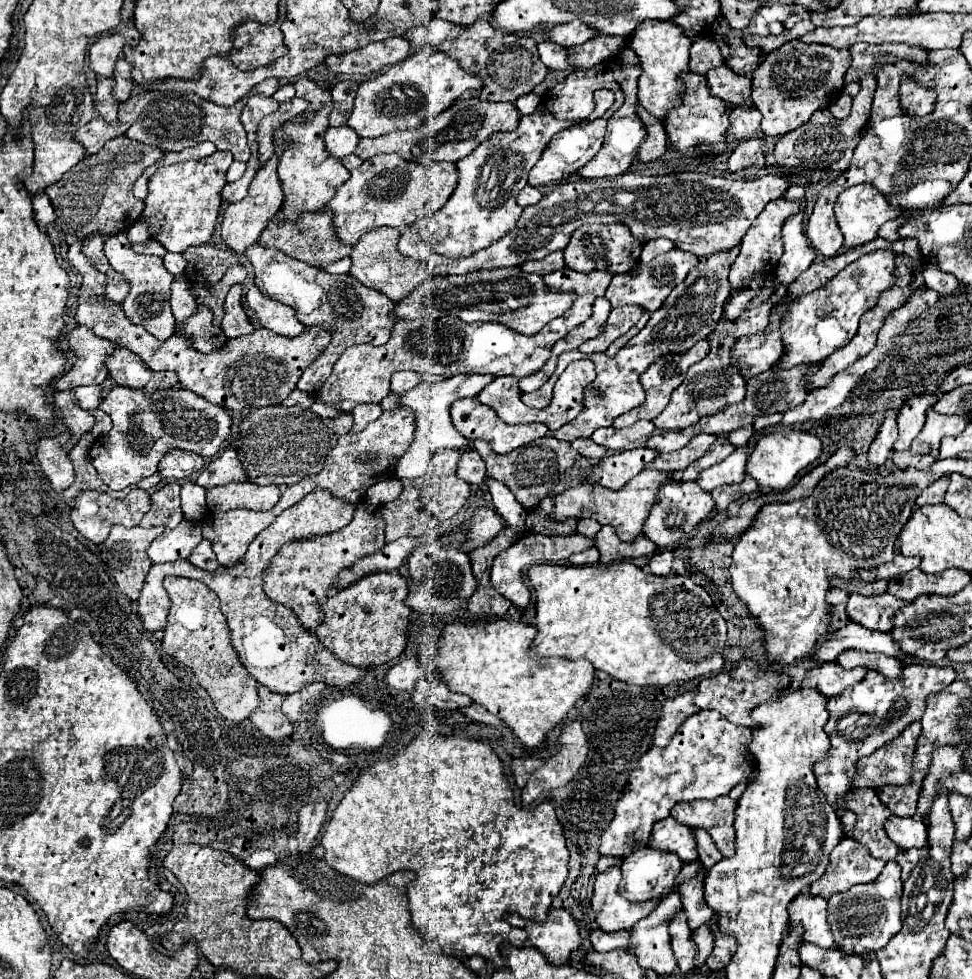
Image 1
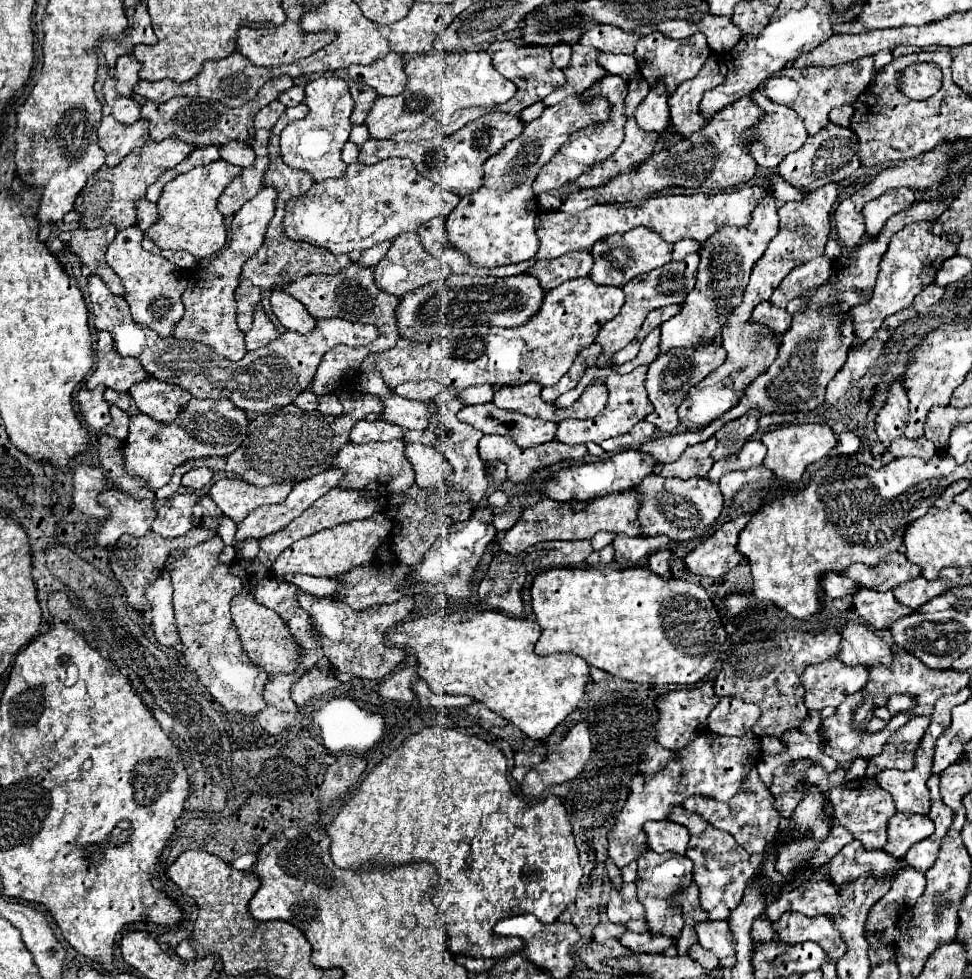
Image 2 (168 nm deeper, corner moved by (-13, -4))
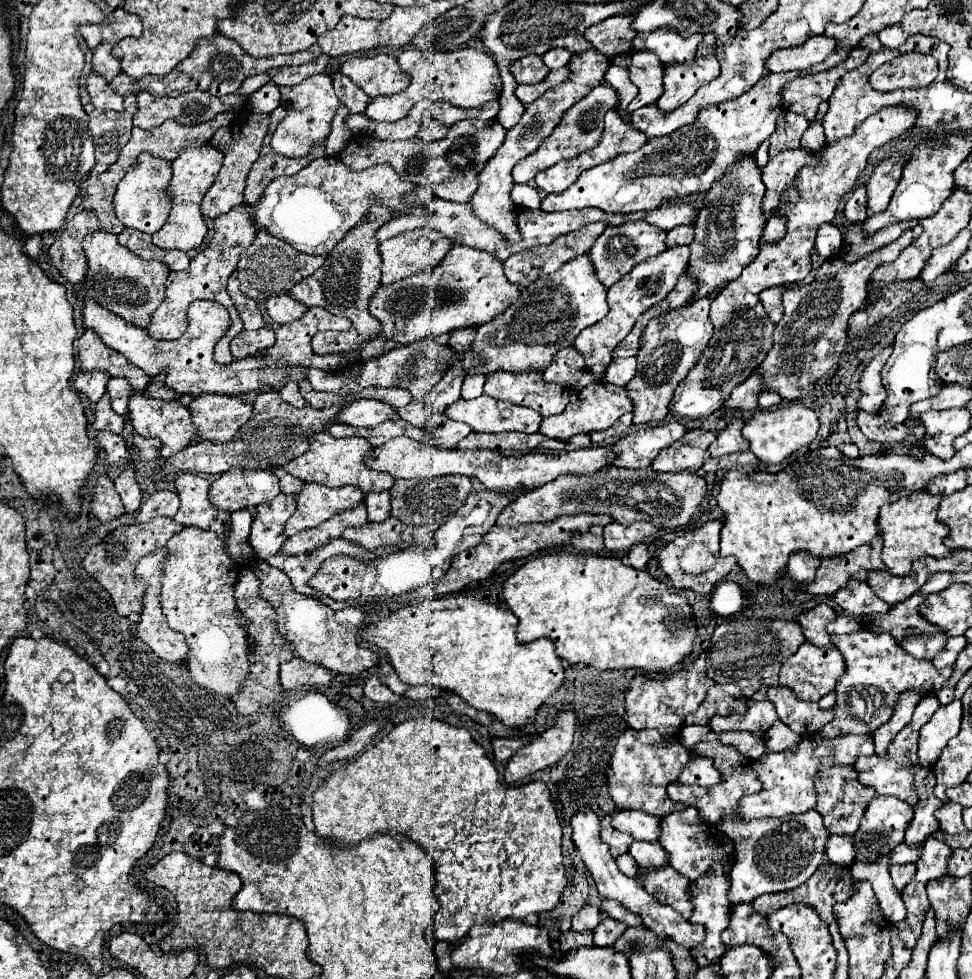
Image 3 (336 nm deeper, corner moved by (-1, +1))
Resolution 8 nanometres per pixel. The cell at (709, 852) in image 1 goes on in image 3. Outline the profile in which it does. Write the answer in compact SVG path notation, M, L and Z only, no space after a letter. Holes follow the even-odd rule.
M625 730L617 738L617 746L611 756L613 776L609 780L609 792L619 808L625 810L641 810L645 814L663 818L671 812L683 810L683 802L669 800L665 788L679 776L683 766L687 764L689 751L683 748L677 736L661 736L655 730Z

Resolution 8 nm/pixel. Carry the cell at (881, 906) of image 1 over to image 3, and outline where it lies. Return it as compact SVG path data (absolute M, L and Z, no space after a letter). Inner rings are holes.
M903 864L903 866L891 866L889 874L893 878L893 884L897 890L901 890L913 876L915 876L915 864Z

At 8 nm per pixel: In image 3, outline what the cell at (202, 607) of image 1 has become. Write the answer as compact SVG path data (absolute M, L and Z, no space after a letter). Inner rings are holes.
M185 526L179 534L175 534L167 546L169 550L169 566L161 566L161 606L163 606L163 614L167 616L169 628L177 630L185 636L189 652L187 652L187 660L185 664L189 666L191 672L191 680L201 686L207 688L219 696L225 698L233 698L239 688L243 688L243 680L249 674L249 662L247 662L247 634L245 630L235 622L235 598L233 598L233 586L237 582L237 562L231 560L225 552L223 546L223 538L215 536L215 532L205 532L199 530L195 526Z

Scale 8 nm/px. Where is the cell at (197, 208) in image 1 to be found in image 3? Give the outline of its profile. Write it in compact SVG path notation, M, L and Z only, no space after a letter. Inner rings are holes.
M209 144L187 148L179 154L179 158L173 162L173 176L167 186L167 196L171 200L171 214L161 230L153 234L153 244L159 248L179 248L179 250L195 250L205 242L207 236L207 224L201 214L201 200L205 192L211 188L219 168L223 164L223 152L215 150Z

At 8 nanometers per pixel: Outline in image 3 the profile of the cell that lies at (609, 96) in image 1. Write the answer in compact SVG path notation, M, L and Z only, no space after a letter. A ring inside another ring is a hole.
M597 50L573 54L573 58L569 62L571 78L567 82L547 90L541 98L537 98L535 102L531 102L527 106L521 120L511 130L507 130L507 138L505 138L503 146L495 152L495 156L489 160L489 164L483 166L483 172L479 172L479 176L477 176L479 186L469 200L469 206L479 220L483 220L485 224L489 224L491 228L495 228L497 232L503 234L505 244L517 244L521 240L519 226L515 224L515 216L519 212L519 206L511 198L511 190L515 186L511 172L513 172L515 164L519 164L521 160L531 156L543 144L543 140L551 136L551 132L559 126L565 110L569 110L573 104L583 100L583 96L587 96L595 86L599 86L603 82L607 66L609 66L609 58Z

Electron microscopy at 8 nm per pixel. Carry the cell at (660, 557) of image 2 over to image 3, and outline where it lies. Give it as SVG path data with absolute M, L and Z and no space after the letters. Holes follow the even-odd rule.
M637 544L635 548L631 548L631 552L627 554L627 558L629 558L629 564L631 564L633 568L637 568L637 570L645 568L645 564L649 562L647 546L645 546L645 544Z

